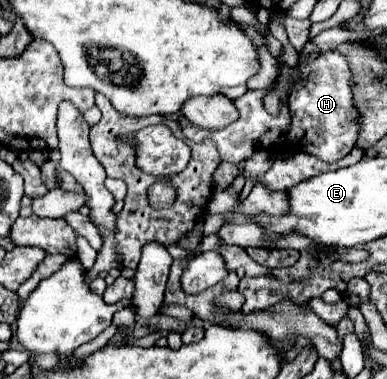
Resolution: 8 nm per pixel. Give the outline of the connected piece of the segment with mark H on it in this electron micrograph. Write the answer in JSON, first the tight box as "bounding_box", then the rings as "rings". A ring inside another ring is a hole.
{"bounding_box":[183,50,361,164],"rings":[[[327,50],[311,64],[301,66],[301,72],[305,78],[291,92],[285,94],[281,104],[281,114],[277,118],[269,116],[267,110],[263,108],[261,100],[267,94],[267,90],[255,90],[235,100],[235,106],[241,116],[225,130],[209,132],[197,126],[187,126],[183,128],[185,136],[193,142],[211,138],[213,144],[217,144],[221,160],[233,164],[247,160],[255,152],[255,144],[257,148],[269,148],[271,144],[271,150],[275,150],[277,146],[279,150],[291,148],[291,150],[307,152],[325,162],[335,162],[347,156],[361,132],[361,124],[357,120],[359,112],[353,102],[353,78],[351,78],[349,62],[339,52]]]}

